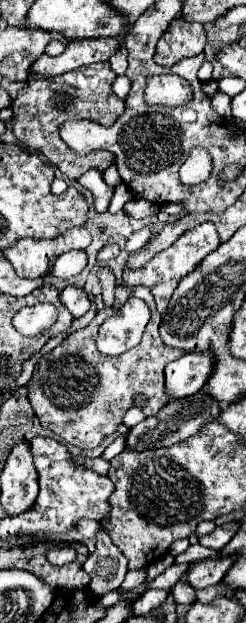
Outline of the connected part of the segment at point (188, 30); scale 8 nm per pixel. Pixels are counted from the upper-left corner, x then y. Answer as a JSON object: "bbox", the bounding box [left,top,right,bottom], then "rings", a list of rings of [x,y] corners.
{"bbox":[155,18,207,66],"rings":[[[185,18],[171,20],[169,28],[163,32],[157,44],[155,62],[163,66],[171,66],[181,58],[195,56],[203,52],[203,46],[207,42],[207,26],[189,22]]]}

